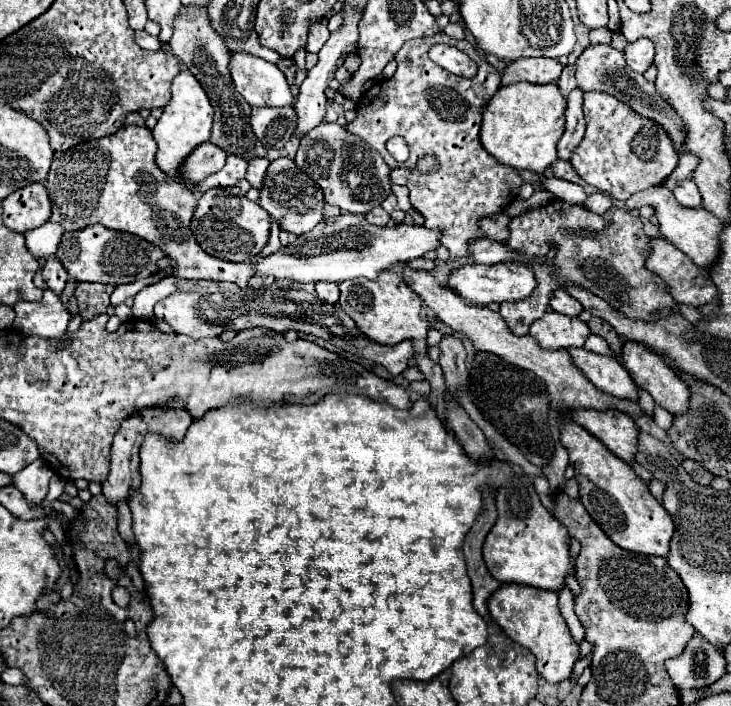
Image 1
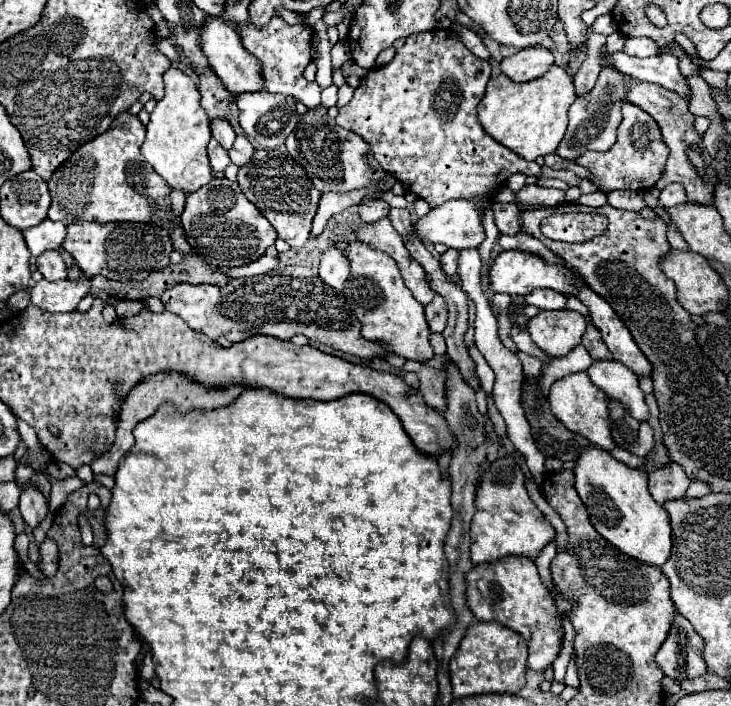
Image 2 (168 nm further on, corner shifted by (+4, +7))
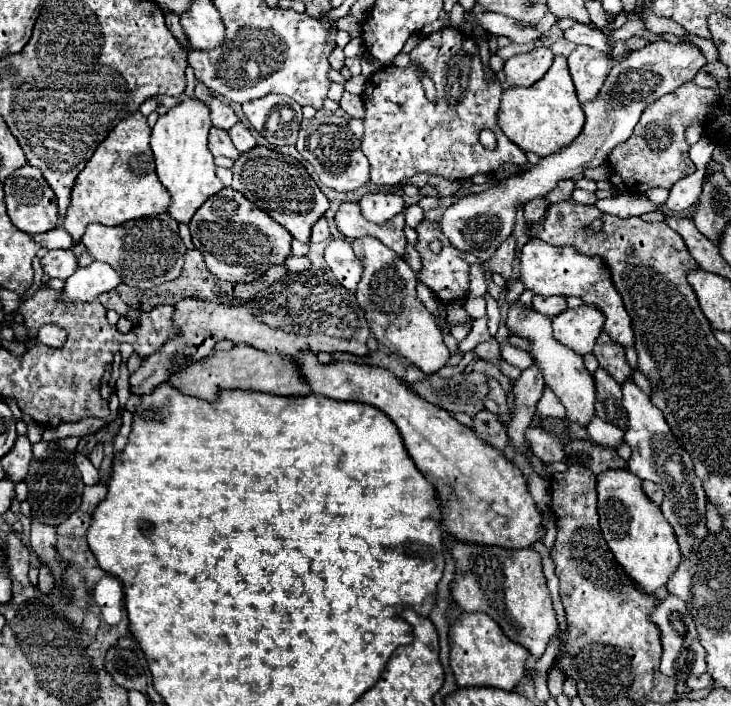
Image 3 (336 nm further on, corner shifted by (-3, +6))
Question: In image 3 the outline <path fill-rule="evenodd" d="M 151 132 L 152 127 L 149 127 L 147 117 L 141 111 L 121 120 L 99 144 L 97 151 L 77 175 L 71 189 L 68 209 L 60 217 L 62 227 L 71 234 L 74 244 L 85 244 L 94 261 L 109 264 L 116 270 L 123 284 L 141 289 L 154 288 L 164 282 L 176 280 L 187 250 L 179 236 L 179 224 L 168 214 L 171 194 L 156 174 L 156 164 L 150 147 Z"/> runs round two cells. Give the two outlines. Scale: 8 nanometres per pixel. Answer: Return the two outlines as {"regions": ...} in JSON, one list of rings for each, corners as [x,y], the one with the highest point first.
{"regions":[[[[141,111],[134,112],[125,120],[121,120],[115,129],[109,132],[89,162],[79,172],[71,189],[68,209],[65,215],[60,217],[62,227],[71,234],[74,244],[80,242],[89,224],[97,223],[114,228],[128,220],[153,217],[168,212],[171,194],[164,188],[156,174],[156,164],[150,147],[151,132],[152,127],[149,127],[147,117]]],[[[168,212],[153,217],[128,220],[114,228],[94,223],[87,226],[80,242],[85,244],[94,261],[105,262],[116,270],[123,284],[150,289],[179,277],[187,248],[179,236],[178,225]]]]}

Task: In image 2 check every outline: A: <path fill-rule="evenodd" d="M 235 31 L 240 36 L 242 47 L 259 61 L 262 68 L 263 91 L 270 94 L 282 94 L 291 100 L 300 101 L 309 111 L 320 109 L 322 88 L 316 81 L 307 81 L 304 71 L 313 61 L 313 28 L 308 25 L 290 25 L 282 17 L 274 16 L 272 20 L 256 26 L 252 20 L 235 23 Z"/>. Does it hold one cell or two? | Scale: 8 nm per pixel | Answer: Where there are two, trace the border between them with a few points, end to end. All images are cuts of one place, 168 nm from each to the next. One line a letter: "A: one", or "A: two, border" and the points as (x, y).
A: one

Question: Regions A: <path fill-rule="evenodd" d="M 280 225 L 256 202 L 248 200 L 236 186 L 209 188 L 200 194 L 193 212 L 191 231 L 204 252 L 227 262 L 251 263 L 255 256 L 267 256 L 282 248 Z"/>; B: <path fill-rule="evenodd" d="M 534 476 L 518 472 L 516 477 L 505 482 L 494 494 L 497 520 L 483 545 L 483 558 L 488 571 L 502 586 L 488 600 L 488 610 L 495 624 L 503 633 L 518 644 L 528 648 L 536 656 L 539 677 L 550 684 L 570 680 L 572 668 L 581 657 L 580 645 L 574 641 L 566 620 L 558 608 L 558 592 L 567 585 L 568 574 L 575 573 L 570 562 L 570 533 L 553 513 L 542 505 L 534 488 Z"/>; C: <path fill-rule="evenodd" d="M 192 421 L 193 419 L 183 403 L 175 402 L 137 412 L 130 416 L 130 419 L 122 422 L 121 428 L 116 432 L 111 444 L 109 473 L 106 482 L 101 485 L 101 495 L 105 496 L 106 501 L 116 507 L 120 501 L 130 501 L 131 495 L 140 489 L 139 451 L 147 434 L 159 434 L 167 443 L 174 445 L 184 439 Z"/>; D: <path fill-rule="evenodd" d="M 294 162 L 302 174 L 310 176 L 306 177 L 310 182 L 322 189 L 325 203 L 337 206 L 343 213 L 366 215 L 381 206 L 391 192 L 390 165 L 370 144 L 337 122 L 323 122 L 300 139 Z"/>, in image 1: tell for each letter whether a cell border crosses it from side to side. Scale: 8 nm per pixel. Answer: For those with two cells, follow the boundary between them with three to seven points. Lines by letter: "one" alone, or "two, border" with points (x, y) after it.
A: two, border (269, 215), (270, 227), (267, 240), (258, 255)
B: two, border (502, 583), (521, 583), (556, 593)
C: one
D: one

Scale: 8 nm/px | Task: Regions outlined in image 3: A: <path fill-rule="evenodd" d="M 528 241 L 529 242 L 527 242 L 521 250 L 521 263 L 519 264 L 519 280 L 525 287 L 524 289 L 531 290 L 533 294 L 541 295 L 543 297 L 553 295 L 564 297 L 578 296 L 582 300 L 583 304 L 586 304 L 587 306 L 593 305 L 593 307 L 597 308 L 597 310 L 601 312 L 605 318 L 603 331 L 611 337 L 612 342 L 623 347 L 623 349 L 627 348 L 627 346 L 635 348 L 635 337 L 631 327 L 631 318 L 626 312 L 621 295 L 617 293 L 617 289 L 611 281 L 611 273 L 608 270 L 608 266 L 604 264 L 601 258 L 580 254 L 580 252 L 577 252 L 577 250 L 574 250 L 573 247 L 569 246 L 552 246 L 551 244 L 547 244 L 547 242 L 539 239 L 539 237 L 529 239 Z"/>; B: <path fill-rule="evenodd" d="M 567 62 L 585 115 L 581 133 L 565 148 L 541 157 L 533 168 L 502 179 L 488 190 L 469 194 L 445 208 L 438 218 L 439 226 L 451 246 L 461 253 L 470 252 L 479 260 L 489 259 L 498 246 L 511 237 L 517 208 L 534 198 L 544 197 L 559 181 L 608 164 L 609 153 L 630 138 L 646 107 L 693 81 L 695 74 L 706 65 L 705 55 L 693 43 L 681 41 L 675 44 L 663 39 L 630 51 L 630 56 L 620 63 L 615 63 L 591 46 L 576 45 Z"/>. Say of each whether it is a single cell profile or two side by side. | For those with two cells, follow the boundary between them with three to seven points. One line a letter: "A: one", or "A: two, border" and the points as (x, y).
A: one
B: two, border (615, 63), (604, 78), (596, 95), (591, 100), (582, 103)

